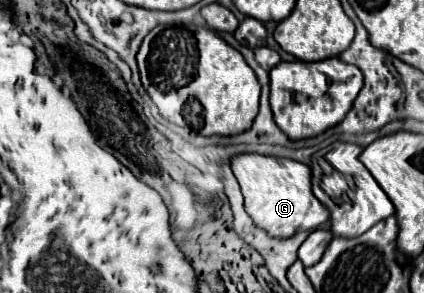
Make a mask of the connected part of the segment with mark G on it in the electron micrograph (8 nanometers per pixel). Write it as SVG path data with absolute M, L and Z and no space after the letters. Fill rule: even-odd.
M238 154L230 160L230 168L240 184L248 216L268 234L276 238L290 238L302 230L316 230L330 218L328 208L324 208L310 190L308 164L264 154Z

